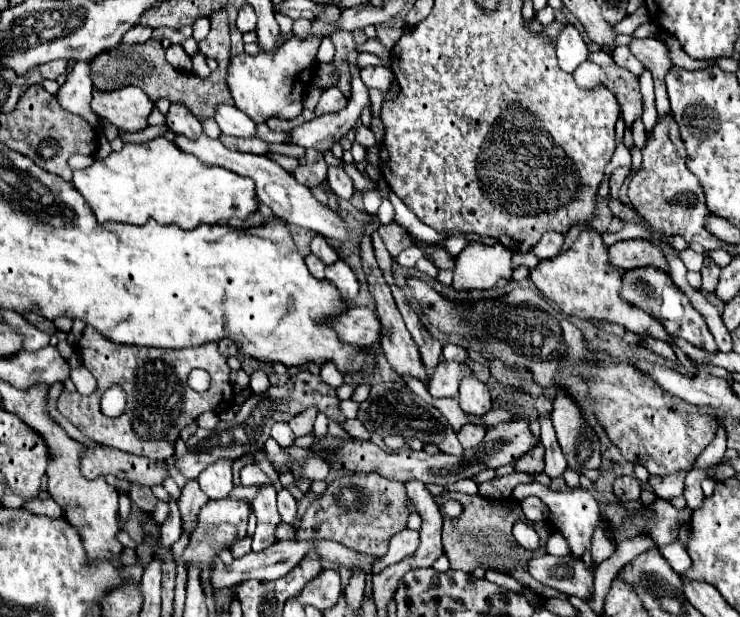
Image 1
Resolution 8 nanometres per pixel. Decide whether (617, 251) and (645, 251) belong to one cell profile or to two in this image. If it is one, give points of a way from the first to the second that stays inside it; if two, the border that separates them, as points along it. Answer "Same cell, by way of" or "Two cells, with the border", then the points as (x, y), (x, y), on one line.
Same cell, by way of (646, 246)

